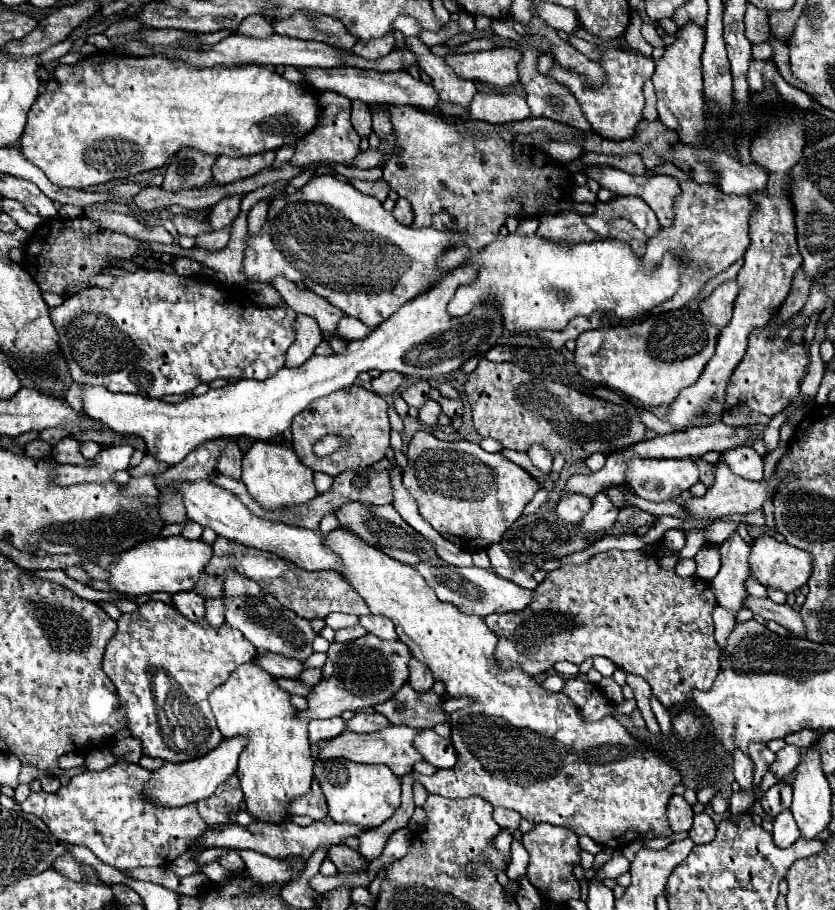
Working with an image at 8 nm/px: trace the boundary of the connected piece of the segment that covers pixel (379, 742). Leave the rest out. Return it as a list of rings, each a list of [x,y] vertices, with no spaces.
[[[388,726],[380,732],[372,734],[356,734],[350,730],[344,730],[338,738],[320,742],[318,758],[320,760],[332,760],[332,758],[344,758],[360,764],[386,764],[396,776],[404,776],[412,772],[412,764],[422,760],[420,754],[416,754],[416,748],[412,746],[412,738],[418,734],[418,730],[410,726]]]

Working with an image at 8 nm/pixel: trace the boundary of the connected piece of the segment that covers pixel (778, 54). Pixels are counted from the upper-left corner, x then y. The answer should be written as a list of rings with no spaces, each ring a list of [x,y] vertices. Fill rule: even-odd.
[[[771,34],[769,43],[774,53],[774,63],[776,64],[781,76],[792,86],[801,88],[802,83],[793,76],[789,64],[789,50],[785,43],[778,41]]]

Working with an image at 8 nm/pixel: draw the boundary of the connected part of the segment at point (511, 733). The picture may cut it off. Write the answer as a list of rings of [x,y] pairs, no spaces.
[[[346,528],[328,532],[322,542],[342,560],[342,570],[338,570],[340,576],[364,598],[374,616],[386,616],[394,622],[398,640],[410,648],[414,658],[432,670],[436,680],[446,684],[446,694],[450,698],[474,698],[470,708],[450,714],[450,740],[458,752],[456,766],[438,770],[432,776],[412,772],[414,780],[422,782],[430,794],[444,798],[480,796],[492,806],[516,810],[524,820],[564,826],[578,836],[588,834],[594,842],[612,850],[622,850],[622,846],[634,842],[638,834],[652,832],[664,838],[672,834],[666,820],[666,804],[672,796],[672,788],[680,782],[680,774],[674,766],[660,760],[656,752],[648,750],[644,744],[636,742],[616,718],[584,722],[580,714],[576,714],[576,706],[572,706],[564,694],[544,692],[542,686],[522,670],[502,672],[492,658],[496,636],[488,630],[484,620],[462,614],[454,604],[440,602],[434,590],[412,566],[392,560]]]

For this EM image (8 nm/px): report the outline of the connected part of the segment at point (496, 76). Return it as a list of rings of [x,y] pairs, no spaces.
[[[496,48],[488,52],[448,54],[446,64],[464,80],[478,80],[496,88],[518,82],[520,52],[516,48]]]

